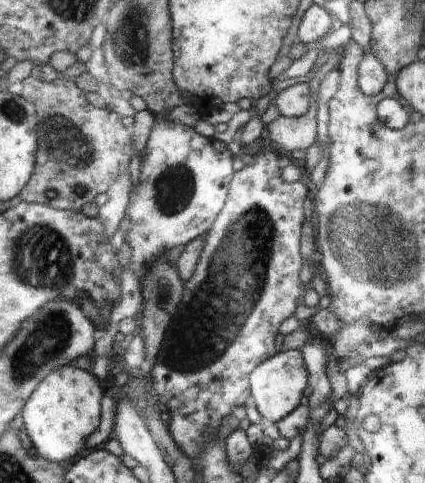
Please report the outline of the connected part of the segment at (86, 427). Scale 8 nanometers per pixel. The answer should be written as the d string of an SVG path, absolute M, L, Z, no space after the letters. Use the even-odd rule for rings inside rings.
M68 365L43 378L34 394L27 400L21 415L23 428L40 456L50 462L72 460L84 450L88 436L100 424L102 388L98 380L84 370Z

